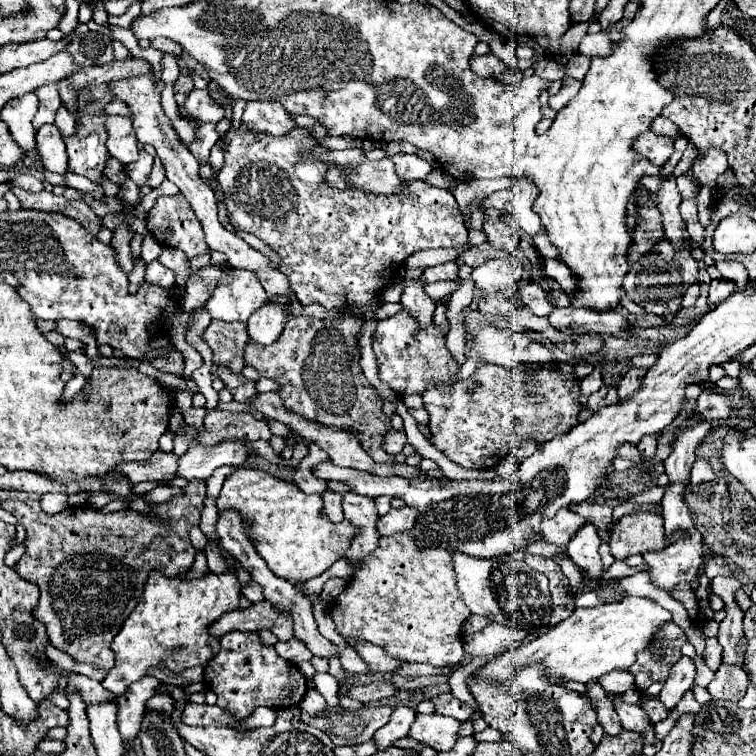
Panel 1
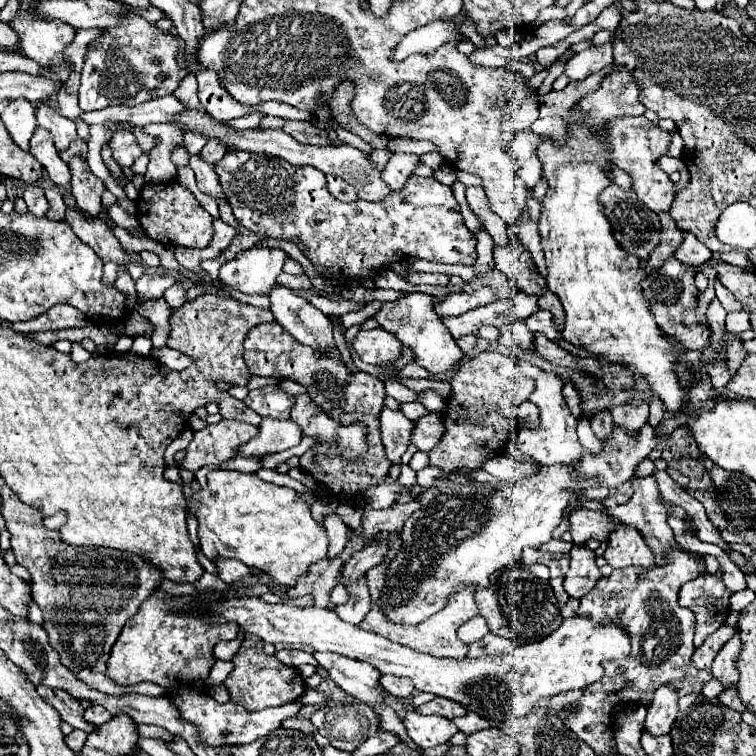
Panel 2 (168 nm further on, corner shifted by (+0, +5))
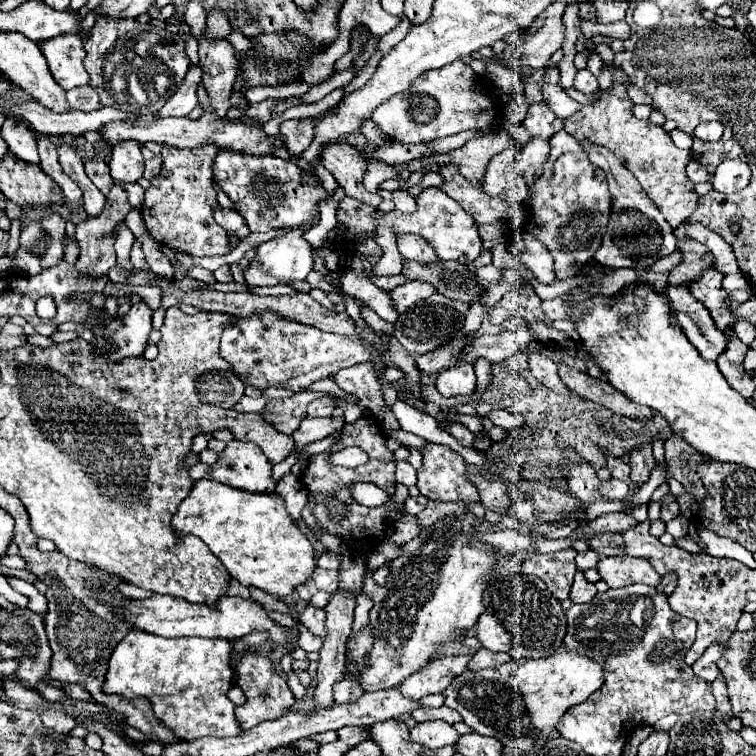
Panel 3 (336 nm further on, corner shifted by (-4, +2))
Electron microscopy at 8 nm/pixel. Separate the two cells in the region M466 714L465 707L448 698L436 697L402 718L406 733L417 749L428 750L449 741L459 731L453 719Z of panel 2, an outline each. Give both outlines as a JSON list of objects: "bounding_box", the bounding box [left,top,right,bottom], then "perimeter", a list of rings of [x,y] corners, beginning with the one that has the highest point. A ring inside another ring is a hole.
[{"bounding_box":[415,697,466,720],"perimeter":[[[436,697],[431,702],[427,702],[427,704],[418,706],[415,709],[419,714],[437,714],[441,717],[448,718],[448,720],[453,720],[466,714],[465,707],[459,702],[453,702],[453,700],[448,700],[448,698],[443,697]]]},{"bounding_box":[402,710,459,750],"perimeter":[[[417,710],[408,712],[402,718],[406,733],[417,749],[428,750],[449,741],[459,731],[453,720],[440,715],[419,714]]]}]

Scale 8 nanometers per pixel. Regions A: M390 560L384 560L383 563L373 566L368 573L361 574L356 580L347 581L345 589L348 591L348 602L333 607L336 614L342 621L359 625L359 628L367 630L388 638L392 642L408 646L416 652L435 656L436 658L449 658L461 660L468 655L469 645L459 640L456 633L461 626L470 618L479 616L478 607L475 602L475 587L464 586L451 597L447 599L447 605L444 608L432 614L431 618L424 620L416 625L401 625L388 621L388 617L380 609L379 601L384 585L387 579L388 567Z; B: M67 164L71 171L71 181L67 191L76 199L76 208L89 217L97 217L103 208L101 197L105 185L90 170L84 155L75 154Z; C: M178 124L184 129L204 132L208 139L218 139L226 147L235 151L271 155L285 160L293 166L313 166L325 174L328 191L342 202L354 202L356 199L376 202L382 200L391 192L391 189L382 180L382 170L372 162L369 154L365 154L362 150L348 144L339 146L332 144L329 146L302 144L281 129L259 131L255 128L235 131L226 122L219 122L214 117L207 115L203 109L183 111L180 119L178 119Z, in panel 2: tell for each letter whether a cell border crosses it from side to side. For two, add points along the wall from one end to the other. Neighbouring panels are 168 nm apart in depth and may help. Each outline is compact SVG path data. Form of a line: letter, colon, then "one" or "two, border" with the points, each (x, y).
A: two, border (367, 573), (366, 580), (370, 594), (370, 608), (359, 624)
B: one
C: two, border (325, 175), (331, 174), (344, 179), (355, 190), (359, 198)

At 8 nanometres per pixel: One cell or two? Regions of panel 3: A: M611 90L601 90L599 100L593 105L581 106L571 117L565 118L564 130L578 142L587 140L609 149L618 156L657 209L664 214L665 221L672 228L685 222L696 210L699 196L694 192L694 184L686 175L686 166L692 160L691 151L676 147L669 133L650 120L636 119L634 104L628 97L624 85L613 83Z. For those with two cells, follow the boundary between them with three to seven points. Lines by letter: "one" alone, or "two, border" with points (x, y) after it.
A: one

